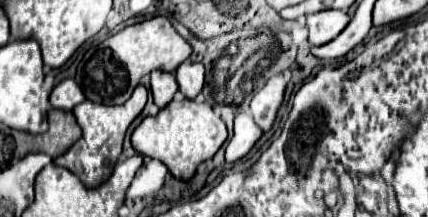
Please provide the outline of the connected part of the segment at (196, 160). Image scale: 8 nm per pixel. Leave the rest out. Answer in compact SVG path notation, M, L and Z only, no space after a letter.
M173 100L157 116L147 116L131 134L133 148L149 158L161 160L169 172L179 180L193 178L197 166L215 156L215 152L227 140L225 122L213 112L207 102Z

